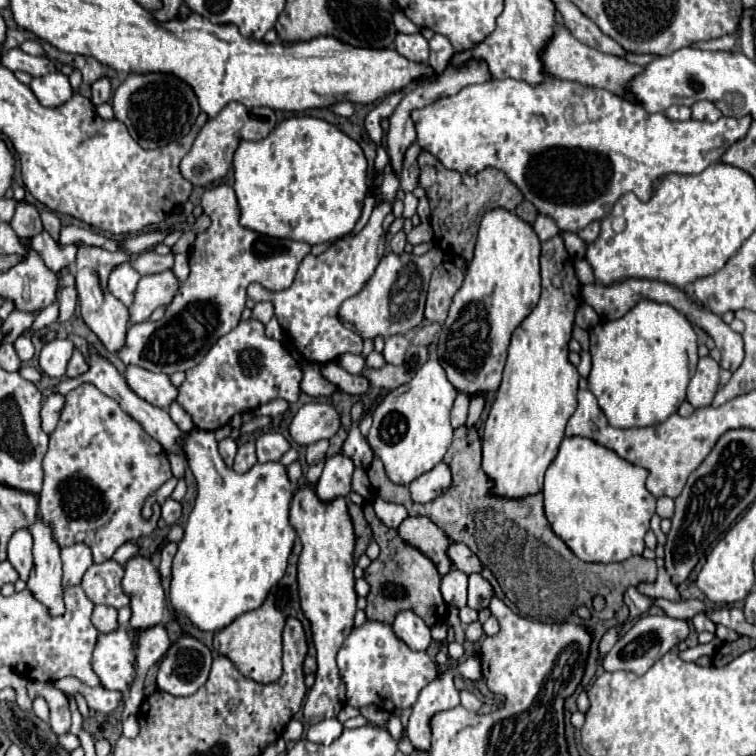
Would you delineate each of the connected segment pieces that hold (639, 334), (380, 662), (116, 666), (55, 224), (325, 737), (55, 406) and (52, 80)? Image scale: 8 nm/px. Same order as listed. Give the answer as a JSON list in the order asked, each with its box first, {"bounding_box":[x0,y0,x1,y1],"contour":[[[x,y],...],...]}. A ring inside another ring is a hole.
[{"bounding_box":[587,300,699,426],"contour":[[[639,300],[623,318],[601,322],[589,334],[593,368],[587,382],[611,426],[653,426],[677,412],[699,360],[697,334],[679,310]]]},{"bounding_box":[337,620,437,712],"contour":[[[369,620],[361,628],[353,628],[347,636],[337,652],[337,666],[347,686],[347,704],[355,708],[375,704],[387,712],[413,706],[419,690],[437,678],[437,664],[427,652],[409,650],[407,644],[393,634],[391,626]]]},{"bounding_box":[93,630,137,692],"contour":[[[121,630],[101,634],[93,652],[93,670],[101,678],[103,688],[119,692],[129,690],[137,676],[131,636]]]},{"bounding_box":[41,210,61,244],"contour":[[[41,210],[41,220],[43,220],[43,228],[51,234],[51,238],[59,244],[59,234],[61,234],[61,220],[49,212],[49,210]]]},{"bounding_box":[307,718,343,744],"contour":[[[335,718],[321,720],[319,724],[313,724],[309,728],[307,738],[311,742],[317,742],[317,744],[329,744],[329,742],[333,742],[341,734],[341,730],[343,730],[343,724],[339,720],[335,720]]]},{"bounding_box":[41,394,65,434],"contour":[[[51,394],[41,408],[41,428],[45,434],[51,434],[55,430],[55,424],[59,420],[59,412],[63,410],[65,398],[61,394]]]},{"bounding_box":[29,72,73,108],"contour":[[[51,72],[47,76],[33,78],[29,88],[37,96],[37,100],[49,108],[57,108],[57,106],[65,104],[67,100],[71,100],[71,96],[73,96],[69,76],[65,76],[63,72]]]}]

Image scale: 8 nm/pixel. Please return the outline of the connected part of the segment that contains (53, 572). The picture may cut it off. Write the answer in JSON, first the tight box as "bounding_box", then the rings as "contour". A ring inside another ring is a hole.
{"bounding_box":[27,518,65,616],"contour":[[[39,518],[31,526],[33,534],[33,570],[27,582],[33,598],[47,606],[49,616],[61,616],[65,612],[63,590],[61,590],[61,558],[59,546],[51,536],[51,528],[47,528]]]}

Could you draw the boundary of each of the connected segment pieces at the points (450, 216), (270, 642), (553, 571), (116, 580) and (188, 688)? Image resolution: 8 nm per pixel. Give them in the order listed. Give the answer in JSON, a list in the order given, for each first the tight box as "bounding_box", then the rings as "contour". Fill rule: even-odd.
[{"bounding_box":[419,152,537,262],"contour":[[[421,152],[419,154],[419,186],[427,192],[431,204],[431,228],[435,234],[435,246],[439,246],[445,254],[463,256],[467,262],[473,258],[473,248],[477,242],[479,218],[489,208],[505,208],[527,222],[535,222],[537,208],[525,200],[521,190],[505,176],[505,172],[497,168],[485,168],[477,176],[461,174],[447,170],[433,154]]]},{"bounding_box":[213,556,301,684],"contour":[[[291,556],[289,568],[287,568],[287,576],[291,576],[291,582],[285,582],[285,580],[279,582],[269,592],[269,596],[261,608],[249,610],[249,612],[237,616],[229,626],[215,632],[213,648],[219,654],[227,656],[231,662],[235,662],[235,666],[239,668],[239,672],[245,678],[251,678],[251,680],[261,682],[261,684],[275,682],[281,676],[281,643],[285,618],[287,616],[299,616],[301,618],[301,606],[299,606],[299,596],[297,596],[295,560],[297,558]]]},{"bounding_box":[367,426,655,622],"contour":[[[459,426],[455,438],[443,458],[453,472],[453,486],[439,498],[427,504],[415,504],[409,500],[409,488],[395,484],[387,478],[381,460],[375,456],[367,474],[377,496],[387,502],[403,504],[409,516],[427,516],[441,526],[453,542],[463,542],[479,556],[485,568],[493,572],[505,596],[519,608],[523,616],[563,622],[579,604],[593,610],[593,598],[601,596],[605,608],[601,620],[609,620],[623,606],[623,592],[627,586],[635,586],[641,580],[655,580],[655,560],[645,556],[631,556],[623,562],[583,562],[569,546],[551,530],[543,514],[543,494],[523,498],[503,498],[491,494],[495,482],[481,470],[481,436],[477,426]],[[535,546],[535,554],[533,554]]]},{"bounding_box":[81,560,129,608],"contour":[[[105,560],[103,564],[93,564],[81,580],[81,588],[95,604],[107,604],[113,608],[129,606],[129,598],[121,590],[121,564]]]},{"bounding_box":[157,632,211,696],"contour":[[[179,632],[159,664],[157,686],[173,696],[191,696],[207,682],[211,662],[211,650],[203,642]]]}]

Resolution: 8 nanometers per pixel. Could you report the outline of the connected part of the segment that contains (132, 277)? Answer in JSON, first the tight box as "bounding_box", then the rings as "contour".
{"bounding_box":[109,264,139,306],"contour":[[[121,264],[119,268],[113,268],[111,276],[109,276],[109,292],[113,296],[117,296],[125,306],[133,304],[135,298],[135,290],[137,290],[137,282],[139,282],[139,274],[131,268],[131,264]]]}

